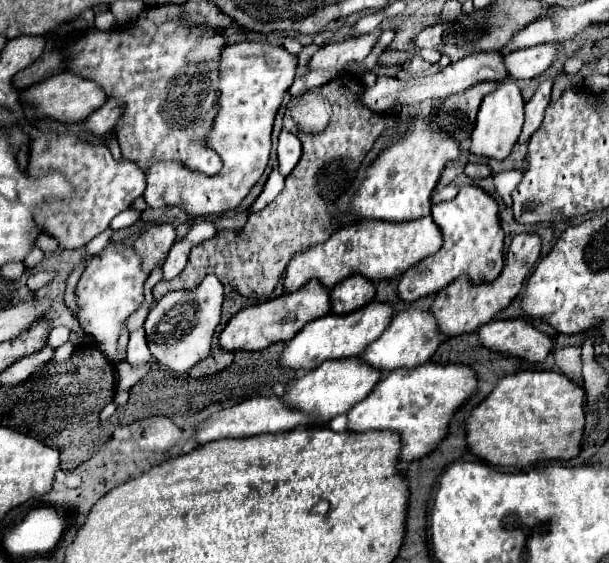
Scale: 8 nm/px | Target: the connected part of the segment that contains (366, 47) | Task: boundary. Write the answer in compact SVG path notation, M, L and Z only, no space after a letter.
M380 24L380 28L372 34L364 34L364 36L352 38L352 40L342 40L342 42L332 42L332 44L320 46L320 50L308 62L308 70L336 70L336 68L342 68L350 60L362 62L374 48L384 26L386 24Z

